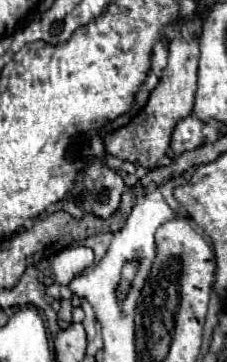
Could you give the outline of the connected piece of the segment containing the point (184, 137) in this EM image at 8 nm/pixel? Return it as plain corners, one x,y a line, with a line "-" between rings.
189,115
187,119
179,121
173,137
171,137
171,151
175,155
181,155
185,151
193,151
199,145
205,143
205,135
203,135
203,121
199,121
195,115

